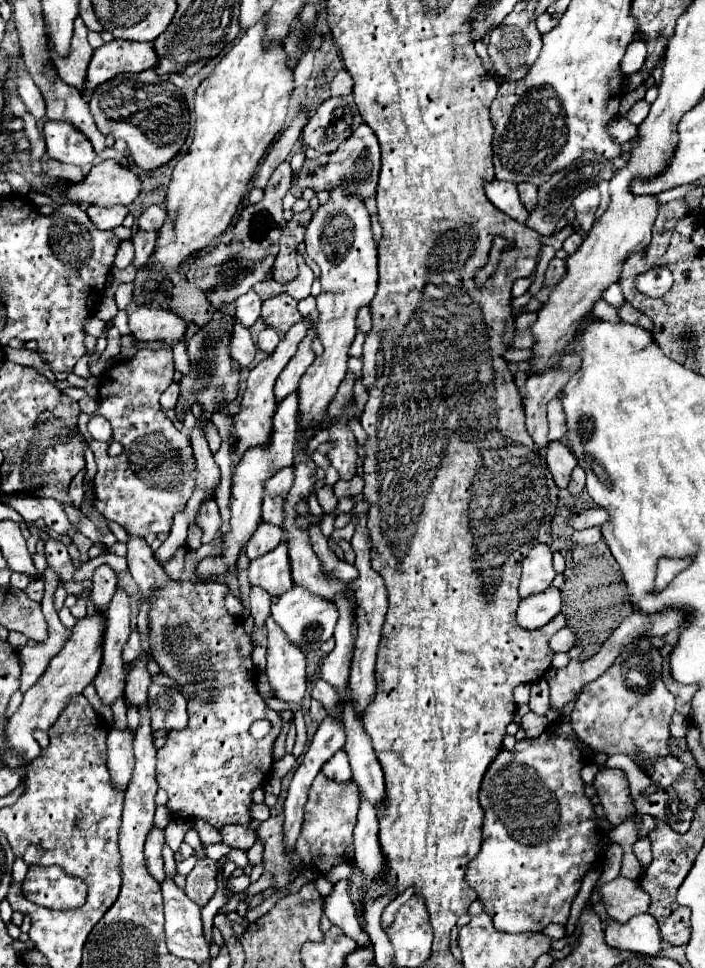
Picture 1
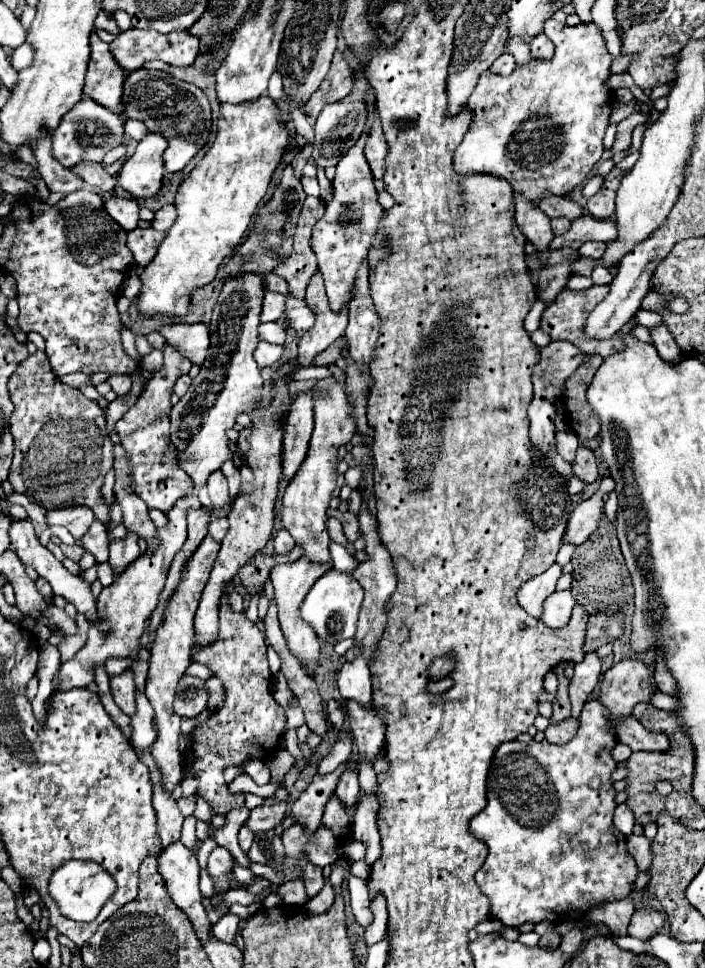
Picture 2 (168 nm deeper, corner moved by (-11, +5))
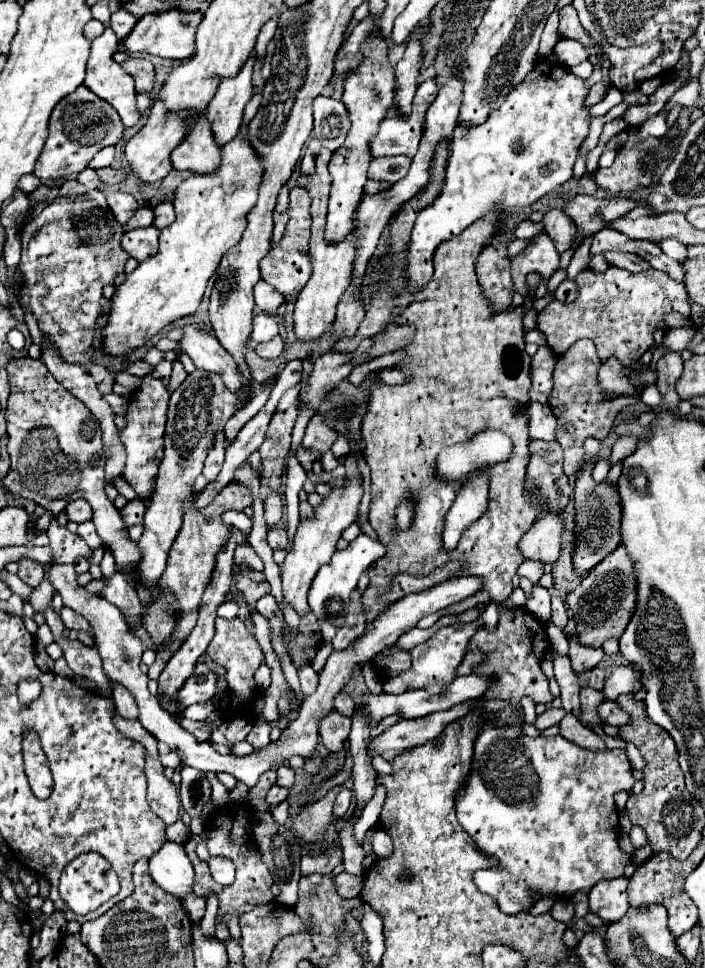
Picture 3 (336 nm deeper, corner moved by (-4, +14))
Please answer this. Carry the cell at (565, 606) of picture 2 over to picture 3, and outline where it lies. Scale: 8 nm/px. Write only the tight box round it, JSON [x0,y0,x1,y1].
[551,597,567,629]

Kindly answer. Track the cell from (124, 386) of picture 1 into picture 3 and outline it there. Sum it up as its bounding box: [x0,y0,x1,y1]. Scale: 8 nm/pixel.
[119,377,169,499]

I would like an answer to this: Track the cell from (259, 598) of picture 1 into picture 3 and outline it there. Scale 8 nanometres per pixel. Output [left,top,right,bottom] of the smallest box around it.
[319,711,351,753]

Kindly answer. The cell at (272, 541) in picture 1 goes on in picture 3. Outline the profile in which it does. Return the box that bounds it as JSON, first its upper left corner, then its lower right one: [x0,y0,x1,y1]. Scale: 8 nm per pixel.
[267,527,287,549]

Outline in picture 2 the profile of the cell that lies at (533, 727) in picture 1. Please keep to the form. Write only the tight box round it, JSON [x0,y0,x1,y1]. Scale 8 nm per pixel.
[546,718,578,744]

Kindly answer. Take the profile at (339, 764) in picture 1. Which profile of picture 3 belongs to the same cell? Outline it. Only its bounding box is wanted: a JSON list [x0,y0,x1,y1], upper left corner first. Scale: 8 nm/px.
[333,789,351,819]

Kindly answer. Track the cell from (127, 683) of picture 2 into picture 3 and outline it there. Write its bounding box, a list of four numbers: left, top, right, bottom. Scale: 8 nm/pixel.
[113,685,139,719]

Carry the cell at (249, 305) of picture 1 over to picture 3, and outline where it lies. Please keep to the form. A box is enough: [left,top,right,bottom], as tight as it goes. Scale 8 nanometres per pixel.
[255,281,285,313]

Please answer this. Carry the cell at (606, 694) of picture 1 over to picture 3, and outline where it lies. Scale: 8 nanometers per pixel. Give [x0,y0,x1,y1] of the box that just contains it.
[603,667,637,701]

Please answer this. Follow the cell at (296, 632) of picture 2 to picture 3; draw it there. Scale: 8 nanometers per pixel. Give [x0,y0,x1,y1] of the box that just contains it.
[281,477,363,615]

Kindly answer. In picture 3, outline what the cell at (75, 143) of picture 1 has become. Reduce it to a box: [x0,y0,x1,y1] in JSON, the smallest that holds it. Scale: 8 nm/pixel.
[33,85,123,179]

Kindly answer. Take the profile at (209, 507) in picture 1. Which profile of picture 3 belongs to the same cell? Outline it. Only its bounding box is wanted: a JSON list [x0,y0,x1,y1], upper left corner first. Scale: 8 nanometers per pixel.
[203,431,227,481]

